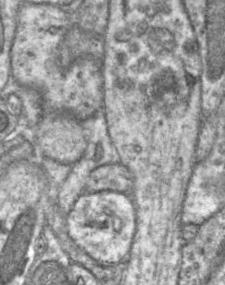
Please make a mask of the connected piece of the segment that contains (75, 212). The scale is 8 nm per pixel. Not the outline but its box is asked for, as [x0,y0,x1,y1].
[66,190,136,264]

